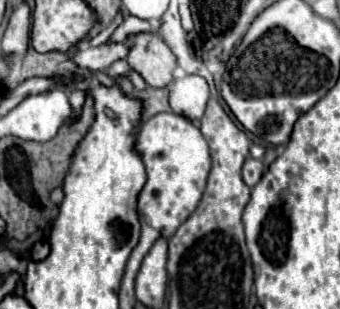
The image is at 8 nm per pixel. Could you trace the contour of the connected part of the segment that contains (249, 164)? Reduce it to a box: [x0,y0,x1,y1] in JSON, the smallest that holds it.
[242,158,264,188]

